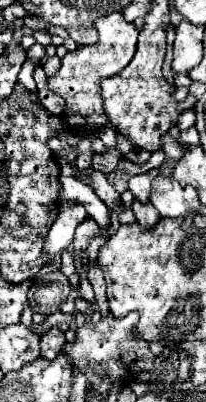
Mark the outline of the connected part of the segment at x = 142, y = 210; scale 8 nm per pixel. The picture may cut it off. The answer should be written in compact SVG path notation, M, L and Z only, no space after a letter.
M133 201L131 205L135 217L137 217L137 223L141 225L141 229L153 229L155 223L159 223L159 215L157 211L147 203L147 205L141 205L139 201Z

